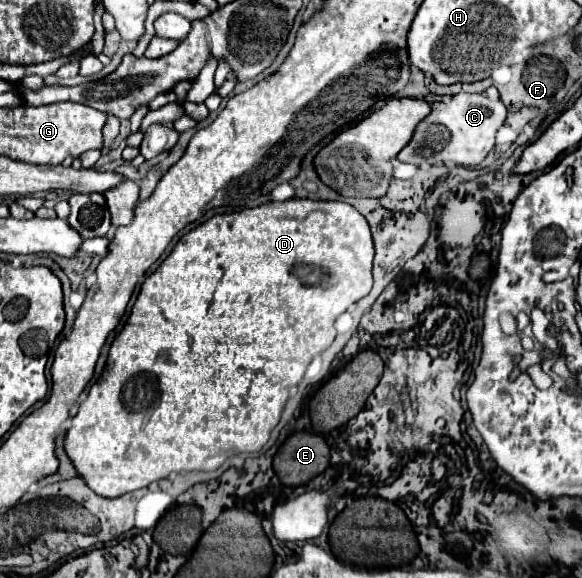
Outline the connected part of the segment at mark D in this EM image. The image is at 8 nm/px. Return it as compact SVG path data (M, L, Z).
M271 201L237 213L217 213L209 221L193 227L187 235L179 239L179 243L161 263L161 267L141 285L141 293L133 305L129 323L111 345L109 361L101 379L89 389L89 397L79 405L79 411L73 417L73 425L67 431L65 451L71 457L79 475L85 479L85 483L103 497L119 497L129 491L147 487L149 483L163 479L173 471L215 471L231 455L259 451L281 419L281 411L289 399L289 389L303 379L303 373L311 359L323 353L333 343L333 325L337 317L345 313L349 305L357 303L371 291L373 257L375 247L367 219L361 217L355 207L343 201Z

